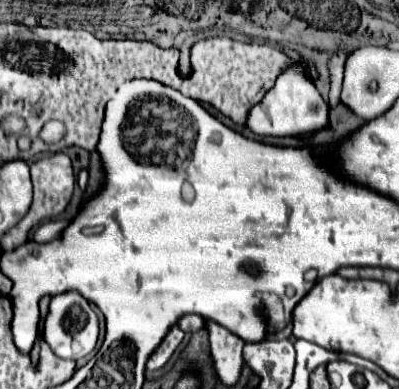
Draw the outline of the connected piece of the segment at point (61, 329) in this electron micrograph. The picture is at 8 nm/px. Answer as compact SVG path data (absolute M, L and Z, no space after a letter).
M65 292L65 294L57 294L51 298L49 312L45 316L43 334L45 334L47 344L55 352L55 356L67 358L67 360L79 360L93 352L99 340L99 320L89 300L81 298L81 294L77 292Z

